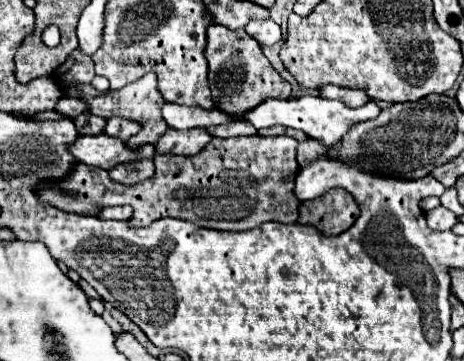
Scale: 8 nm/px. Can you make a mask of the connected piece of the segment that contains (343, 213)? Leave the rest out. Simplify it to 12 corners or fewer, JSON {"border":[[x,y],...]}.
{"border":[[332,188],[302,202],[300,224],[340,234],[358,218],[350,192]]}

